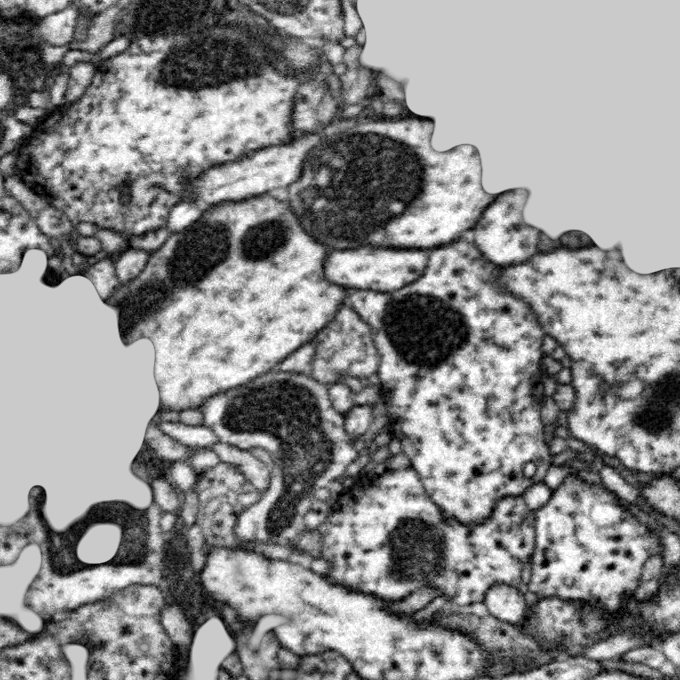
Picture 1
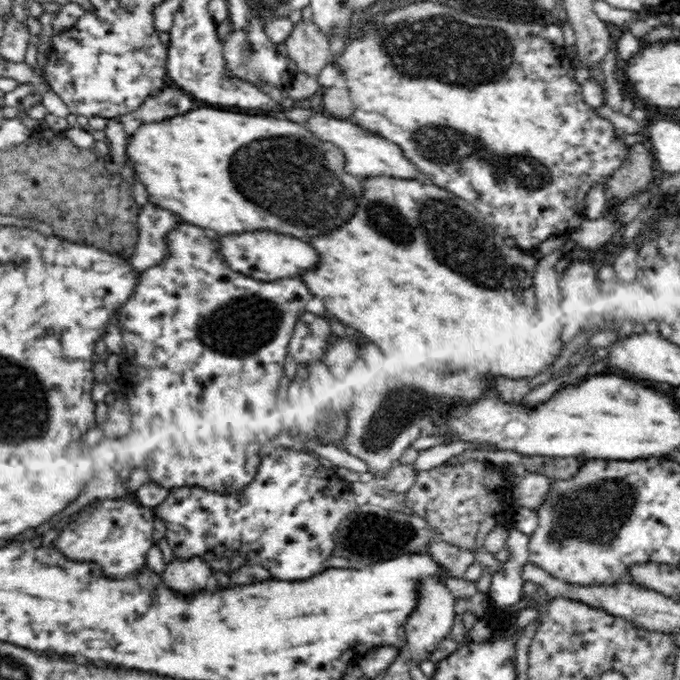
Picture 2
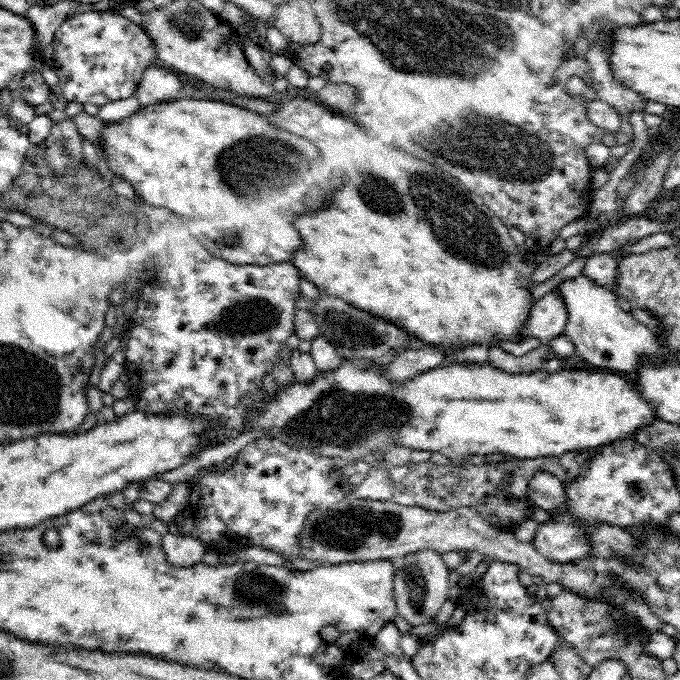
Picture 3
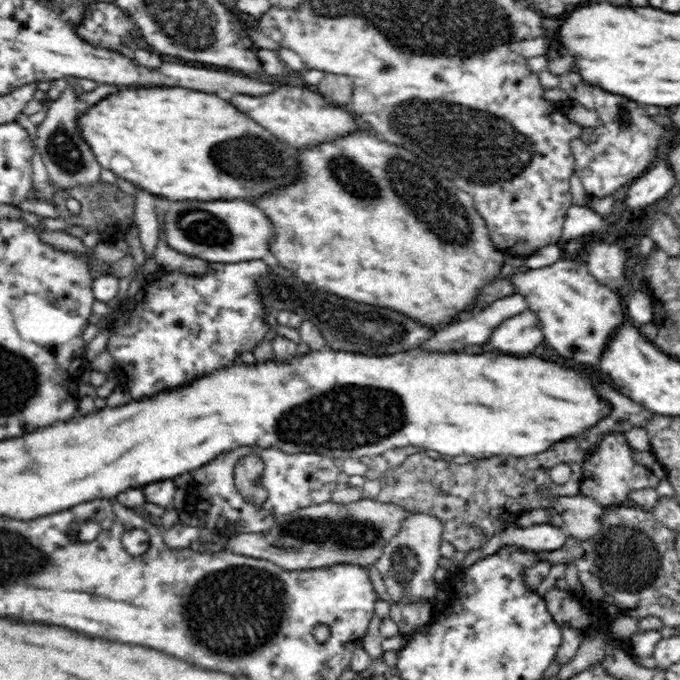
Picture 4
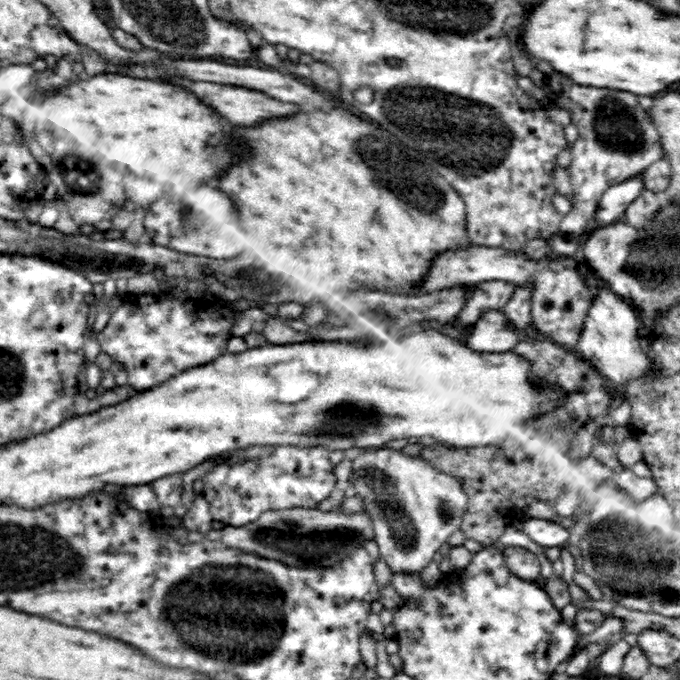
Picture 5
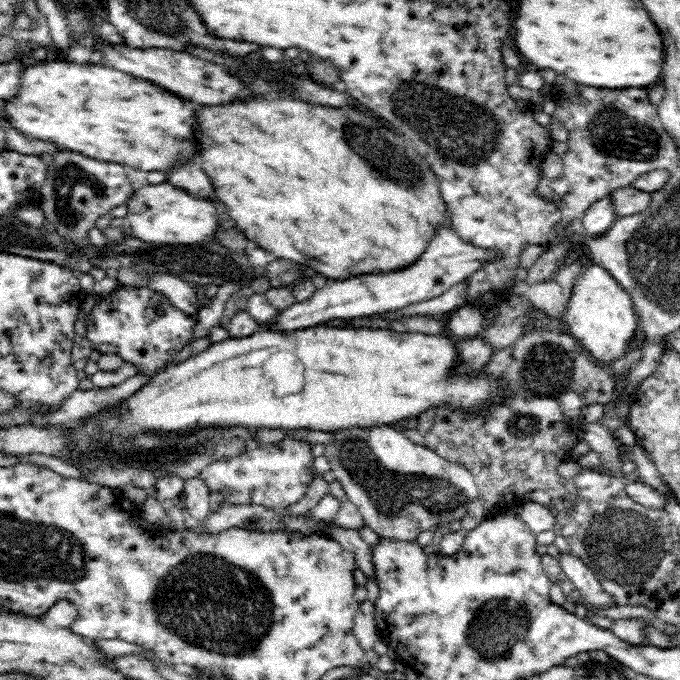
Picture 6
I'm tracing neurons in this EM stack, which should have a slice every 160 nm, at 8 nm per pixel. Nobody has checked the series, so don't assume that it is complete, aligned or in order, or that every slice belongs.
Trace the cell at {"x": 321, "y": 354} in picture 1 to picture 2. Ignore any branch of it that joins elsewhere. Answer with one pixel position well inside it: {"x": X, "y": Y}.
{"x": 310, "y": 340}

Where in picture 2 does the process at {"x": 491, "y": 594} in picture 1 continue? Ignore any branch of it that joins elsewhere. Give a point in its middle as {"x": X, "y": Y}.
{"x": 185, "y": 576}

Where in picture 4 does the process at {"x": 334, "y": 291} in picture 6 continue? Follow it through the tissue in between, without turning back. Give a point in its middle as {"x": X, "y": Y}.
{"x": 578, "y": 315}

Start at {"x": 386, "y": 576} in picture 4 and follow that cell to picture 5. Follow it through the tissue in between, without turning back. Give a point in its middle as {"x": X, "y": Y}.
{"x": 414, "y": 508}

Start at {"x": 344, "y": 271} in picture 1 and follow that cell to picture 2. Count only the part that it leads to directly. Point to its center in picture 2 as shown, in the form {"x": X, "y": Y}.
{"x": 265, "y": 257}

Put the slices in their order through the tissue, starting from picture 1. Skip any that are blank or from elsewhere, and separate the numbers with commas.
1, 2, 3, 4, 5, 6

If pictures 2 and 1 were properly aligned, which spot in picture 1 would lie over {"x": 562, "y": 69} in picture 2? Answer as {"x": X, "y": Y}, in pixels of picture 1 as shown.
{"x": 109, "y": 67}

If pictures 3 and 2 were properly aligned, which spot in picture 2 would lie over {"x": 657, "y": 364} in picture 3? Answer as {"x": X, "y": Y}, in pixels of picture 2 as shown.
{"x": 660, "y": 365}

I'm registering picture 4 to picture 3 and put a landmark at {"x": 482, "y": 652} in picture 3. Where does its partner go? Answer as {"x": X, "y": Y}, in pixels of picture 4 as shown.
{"x": 477, "y": 655}

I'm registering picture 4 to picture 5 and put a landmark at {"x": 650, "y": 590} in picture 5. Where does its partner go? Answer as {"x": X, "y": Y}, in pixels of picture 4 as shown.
{"x": 645, "y": 587}

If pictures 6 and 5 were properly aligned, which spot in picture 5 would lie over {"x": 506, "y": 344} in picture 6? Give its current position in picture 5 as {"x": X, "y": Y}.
{"x": 501, "y": 341}

